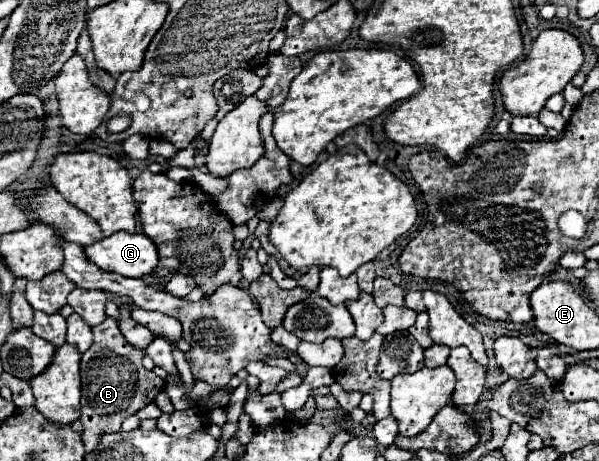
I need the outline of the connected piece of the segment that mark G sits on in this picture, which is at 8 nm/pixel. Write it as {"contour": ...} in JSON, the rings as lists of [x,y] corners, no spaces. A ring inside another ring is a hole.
{"contour":[[[117,231],[85,247],[85,255],[103,271],[139,279],[153,275],[159,263],[157,247],[147,235],[125,231]]]}

